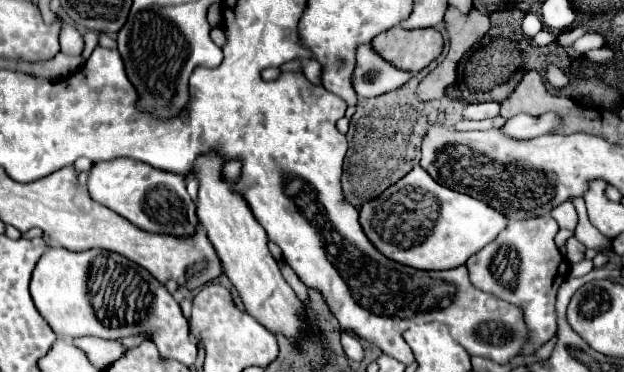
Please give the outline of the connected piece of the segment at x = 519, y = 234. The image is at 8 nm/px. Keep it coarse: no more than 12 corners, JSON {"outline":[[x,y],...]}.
{"outline":[[551,215],[509,223],[467,269],[523,311],[535,355],[569,273]]}

